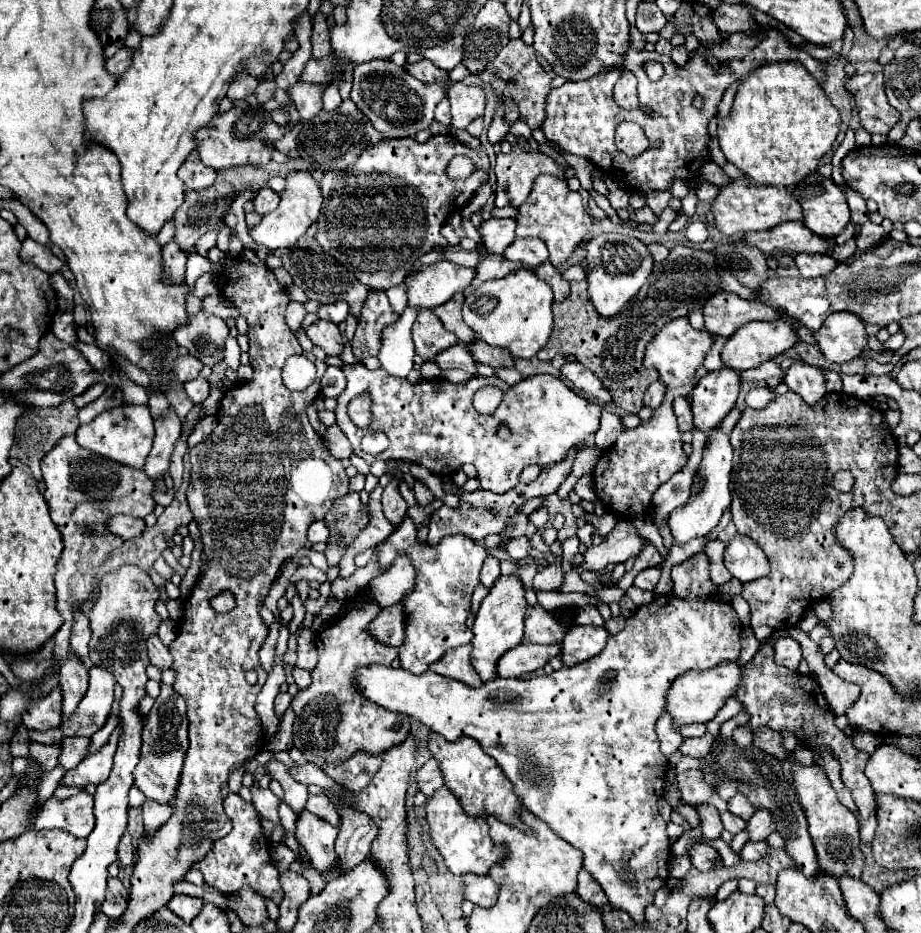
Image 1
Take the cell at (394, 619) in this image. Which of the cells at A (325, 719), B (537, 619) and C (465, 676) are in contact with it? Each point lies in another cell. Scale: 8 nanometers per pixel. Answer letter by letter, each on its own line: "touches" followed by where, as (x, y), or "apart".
A: touches (374, 637)
B: apart
C: apart

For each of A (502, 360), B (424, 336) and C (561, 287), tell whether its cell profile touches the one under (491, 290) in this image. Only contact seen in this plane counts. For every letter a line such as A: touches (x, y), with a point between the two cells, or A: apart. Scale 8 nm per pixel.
A: touches (496, 346)
B: apart
C: touches (552, 292)

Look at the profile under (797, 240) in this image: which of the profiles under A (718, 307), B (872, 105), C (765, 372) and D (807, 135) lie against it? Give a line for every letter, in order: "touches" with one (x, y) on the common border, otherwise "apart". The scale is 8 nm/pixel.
A: apart
B: apart
C: apart
D: touches (773, 226)

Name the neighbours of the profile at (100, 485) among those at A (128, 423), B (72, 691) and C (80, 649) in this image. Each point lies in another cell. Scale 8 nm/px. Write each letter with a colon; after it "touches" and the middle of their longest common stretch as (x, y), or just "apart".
A: touches (105, 456)
B: touches (66, 659)
C: touches (71, 626)

